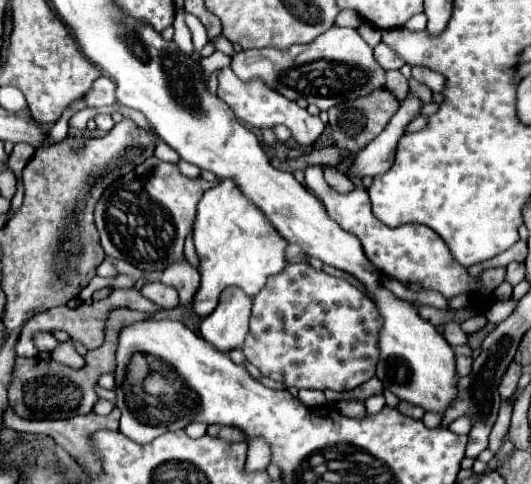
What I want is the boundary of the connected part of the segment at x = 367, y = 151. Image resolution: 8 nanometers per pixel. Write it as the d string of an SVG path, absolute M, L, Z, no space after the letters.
M409 94L401 102L401 108L397 110L397 114L391 118L389 126L375 138L375 142L369 142L367 148L363 148L355 156L349 170L361 180L365 176L375 178L375 176L383 174L385 170L389 170L393 164L393 158L395 158L397 142L403 136L407 124L415 118L415 114L419 114L419 110L421 110L421 100L413 94Z

